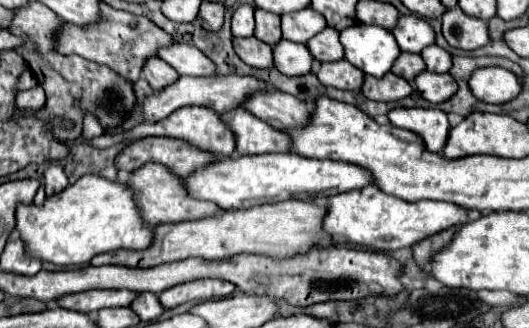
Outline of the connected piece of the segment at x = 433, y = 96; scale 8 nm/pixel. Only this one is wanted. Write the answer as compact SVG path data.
M423 71L415 77L415 85L421 97L431 103L445 103L457 93L457 81L449 73L439 75L439 73Z

